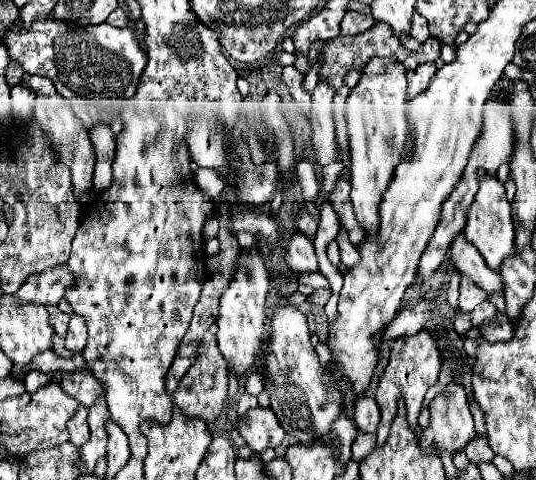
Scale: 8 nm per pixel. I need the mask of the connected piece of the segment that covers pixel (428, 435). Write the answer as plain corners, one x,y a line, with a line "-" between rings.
450,384
444,390
444,394
436,396
430,402
430,424
428,424
428,428
422,430
418,444
420,444
420,450
424,454
430,454
430,452
440,454
442,450
456,454
456,452
462,452
476,436
478,434
476,434
476,428
474,428
474,420
472,420
472,412
470,412
470,406
468,406
466,392
464,392
462,384

